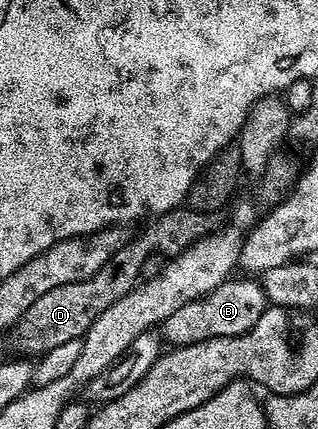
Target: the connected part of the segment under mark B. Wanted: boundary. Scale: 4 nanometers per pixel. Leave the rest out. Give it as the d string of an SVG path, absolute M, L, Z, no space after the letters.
M238 279L226 280L202 299L193 300L180 306L180 310L175 310L167 320L162 321L160 325L161 339L167 345L183 348L208 338L243 336L245 332L252 330L252 326L256 326L260 314L264 314L264 310L268 307L266 292L257 279Z

